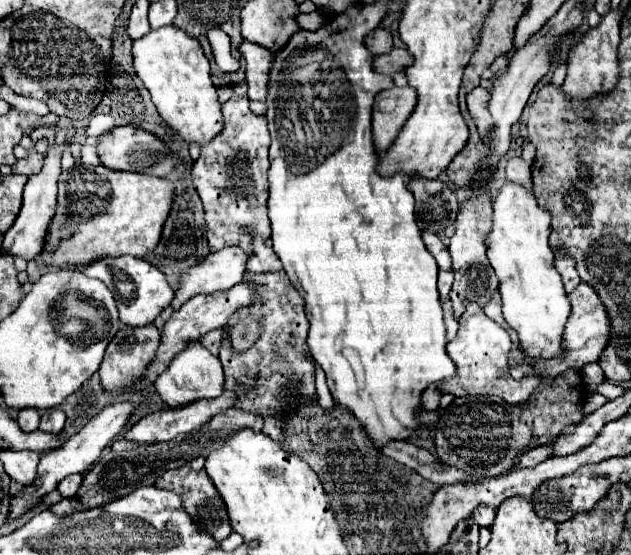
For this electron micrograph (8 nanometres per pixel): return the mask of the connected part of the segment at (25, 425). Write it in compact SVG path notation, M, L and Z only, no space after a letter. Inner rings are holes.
M22 409L16 417L18 425L24 429L24 431L34 431L38 427L38 421L40 421L40 415L36 409Z

